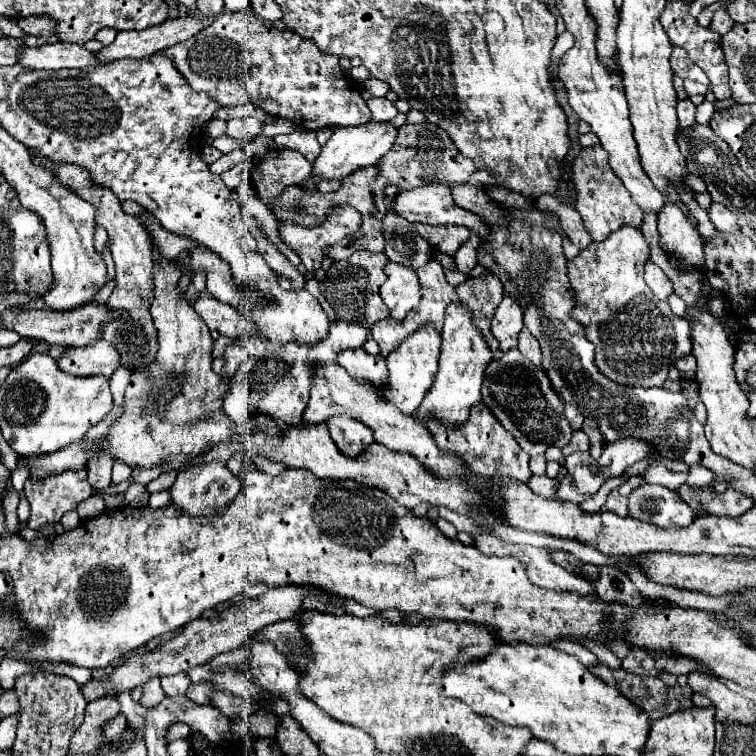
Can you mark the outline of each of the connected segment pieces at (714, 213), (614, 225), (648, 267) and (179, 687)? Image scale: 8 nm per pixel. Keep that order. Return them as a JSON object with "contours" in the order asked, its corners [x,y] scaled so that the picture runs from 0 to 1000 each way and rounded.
{"contours":[[[[942,269],[939,279],[937,279],[937,287],[939,287],[939,292],[947,298],[947,303],[952,308],[968,308],[968,311],[979,311],[981,308],[979,298],[976,298],[976,290],[955,269]]],[[[796,192],[770,197],[754,224],[759,247],[765,253],[762,279],[770,284],[772,303],[778,306],[783,319],[799,319],[810,306],[820,303],[823,298],[849,298],[849,276],[833,261],[833,253],[825,247],[823,237],[817,237],[817,231],[810,226],[804,216],[804,202],[796,197]]],[[[857,345],[852,351],[852,358],[854,358],[854,374],[862,382],[862,388],[870,396],[881,396],[889,388],[889,372],[881,366],[881,361],[862,345]]],[[[246,890],[225,893],[225,896],[214,898],[214,911],[220,919],[243,919],[249,906],[251,906],[251,898],[246,896]]]]}

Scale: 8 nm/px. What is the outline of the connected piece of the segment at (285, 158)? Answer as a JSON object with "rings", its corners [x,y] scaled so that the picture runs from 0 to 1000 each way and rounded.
{"rings":[[[357,197],[336,218],[336,247],[347,269],[360,271],[360,266],[381,247],[402,242],[410,231],[413,218],[394,200],[370,200]]]}

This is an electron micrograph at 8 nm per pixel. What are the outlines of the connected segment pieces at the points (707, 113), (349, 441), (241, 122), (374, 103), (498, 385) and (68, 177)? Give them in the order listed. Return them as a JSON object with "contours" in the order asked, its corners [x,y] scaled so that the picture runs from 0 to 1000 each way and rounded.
{"contours":[[[[931,134],[931,136],[926,136],[923,142],[921,142],[921,149],[923,149],[923,163],[926,165],[939,165],[939,160],[942,160],[942,155],[944,155],[944,136],[939,136],[939,134]]],[[[437,552],[431,562],[437,567],[437,578],[455,602],[468,604],[495,586],[492,567],[468,557],[466,552]]],[[[339,155],[328,157],[304,157],[299,160],[299,179],[317,184],[336,184],[347,173],[347,163]]],[[[511,128],[487,131],[487,144],[492,147],[492,160],[516,160],[526,152],[526,144]]],[[[675,462],[661,475],[648,478],[643,504],[638,509],[638,528],[653,544],[659,557],[683,578],[690,591],[698,591],[698,602],[720,602],[728,589],[746,591],[754,583],[757,567],[746,552],[746,533],[730,517],[722,493],[706,485],[685,462]]],[[[74,216],[71,229],[77,229],[74,234],[82,239],[82,245],[87,245],[101,258],[106,258],[111,266],[116,266],[127,274],[127,298],[143,306],[146,335],[153,348],[153,382],[148,385],[148,390],[143,396],[143,406],[164,409],[164,411],[169,411],[169,417],[161,417],[156,425],[140,430],[135,438],[135,448],[151,451],[151,456],[156,456],[156,464],[161,467],[161,472],[167,472],[167,478],[172,478],[172,483],[169,483],[172,491],[193,485],[204,478],[204,470],[209,462],[206,433],[198,419],[198,393],[204,393],[204,377],[201,377],[201,366],[198,366],[198,361],[201,361],[198,313],[190,306],[190,300],[185,298],[183,287],[161,282],[156,261],[151,261],[151,255],[146,255],[146,250],[127,245],[111,221],[103,221],[98,216],[79,216],[79,218]]]]}

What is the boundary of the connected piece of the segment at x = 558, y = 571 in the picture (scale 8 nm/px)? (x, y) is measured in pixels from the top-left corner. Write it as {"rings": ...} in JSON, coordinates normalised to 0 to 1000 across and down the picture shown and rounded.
{"rings":[[[690,721],[685,729],[680,729],[680,737],[685,737],[698,755],[698,763],[706,774],[714,774],[720,779],[733,782],[767,782],[767,784],[786,784],[783,774],[778,774],[770,763],[765,763],[757,755],[749,755],[738,747],[733,747],[722,731],[722,726]]]}

